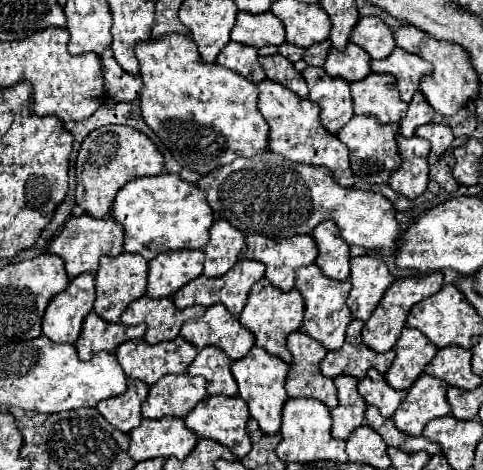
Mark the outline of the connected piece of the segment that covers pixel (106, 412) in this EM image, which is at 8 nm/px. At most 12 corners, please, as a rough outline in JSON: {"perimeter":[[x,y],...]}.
{"perimeter":[[128,380],[124,394],[102,400],[96,410],[120,432],[142,422],[148,384]]}

